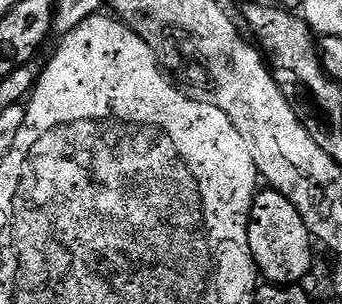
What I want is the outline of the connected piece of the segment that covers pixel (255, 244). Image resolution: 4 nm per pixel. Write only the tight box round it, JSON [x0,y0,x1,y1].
[249,189,313,285]

